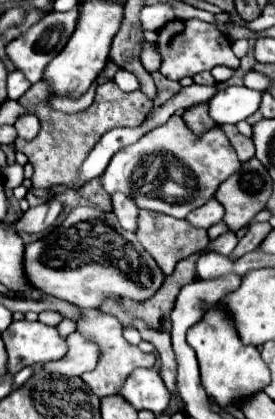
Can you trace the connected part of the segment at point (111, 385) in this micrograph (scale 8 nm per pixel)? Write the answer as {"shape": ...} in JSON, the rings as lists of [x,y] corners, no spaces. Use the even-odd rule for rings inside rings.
{"shape":[[[82,310],[82,318],[78,320],[78,332],[82,332],[84,336],[90,336],[98,346],[102,346],[102,356],[100,356],[98,366],[92,372],[82,374],[82,380],[100,398],[116,394],[118,388],[122,386],[122,382],[128,378],[128,374],[134,368],[152,368],[152,364],[156,360],[154,354],[144,354],[144,352],[140,352],[138,346],[132,346],[130,342],[126,342],[122,336],[122,324],[114,316],[102,314],[100,310]]]}

